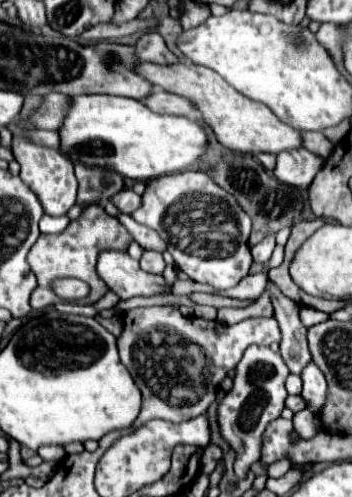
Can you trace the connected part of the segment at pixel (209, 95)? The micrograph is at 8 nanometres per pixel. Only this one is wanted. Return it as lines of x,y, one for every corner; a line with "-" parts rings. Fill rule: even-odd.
138,63
134,69
146,81
152,81
154,87
160,87
168,93
186,97
200,111
202,121
212,129
216,139
232,149
242,153
280,153
284,149
302,147
300,131
284,125
266,105
252,101
232,89
216,71
194,65
194,63
174,63
174,65
154,65
154,63

